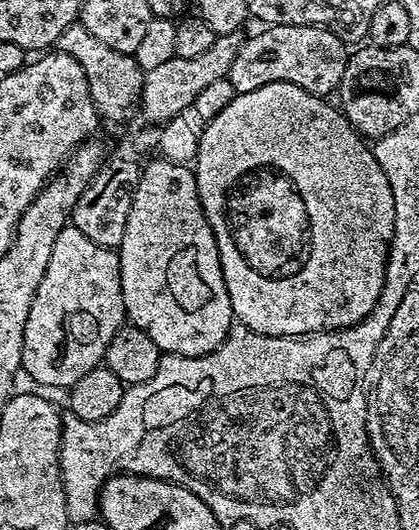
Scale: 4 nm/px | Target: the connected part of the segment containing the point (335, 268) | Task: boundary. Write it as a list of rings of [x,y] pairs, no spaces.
[[[271,84],[253,92],[236,95],[218,114],[218,118],[207,121],[200,132],[200,149],[194,161],[196,185],[200,204],[218,246],[220,265],[224,281],[232,302],[232,315],[243,327],[263,336],[306,336],[318,332],[330,332],[341,328],[353,328],[361,324],[374,310],[384,285],[384,271],[388,265],[388,245],[394,230],[394,198],[386,174],[372,157],[371,147],[359,132],[348,123],[347,116],[339,107],[331,108],[327,99],[311,96],[293,84]]]

